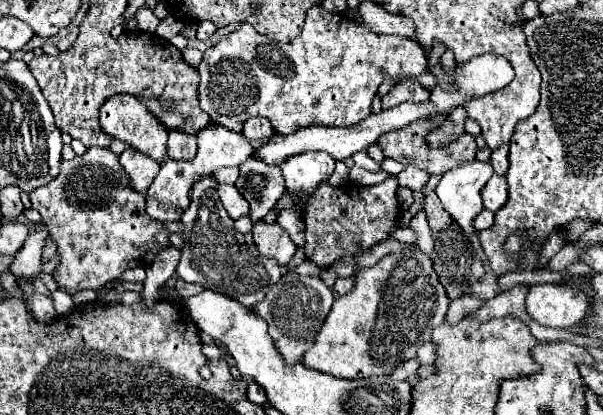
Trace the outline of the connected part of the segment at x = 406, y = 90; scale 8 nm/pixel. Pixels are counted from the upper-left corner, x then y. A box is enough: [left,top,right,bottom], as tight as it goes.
[382,81,428,109]

